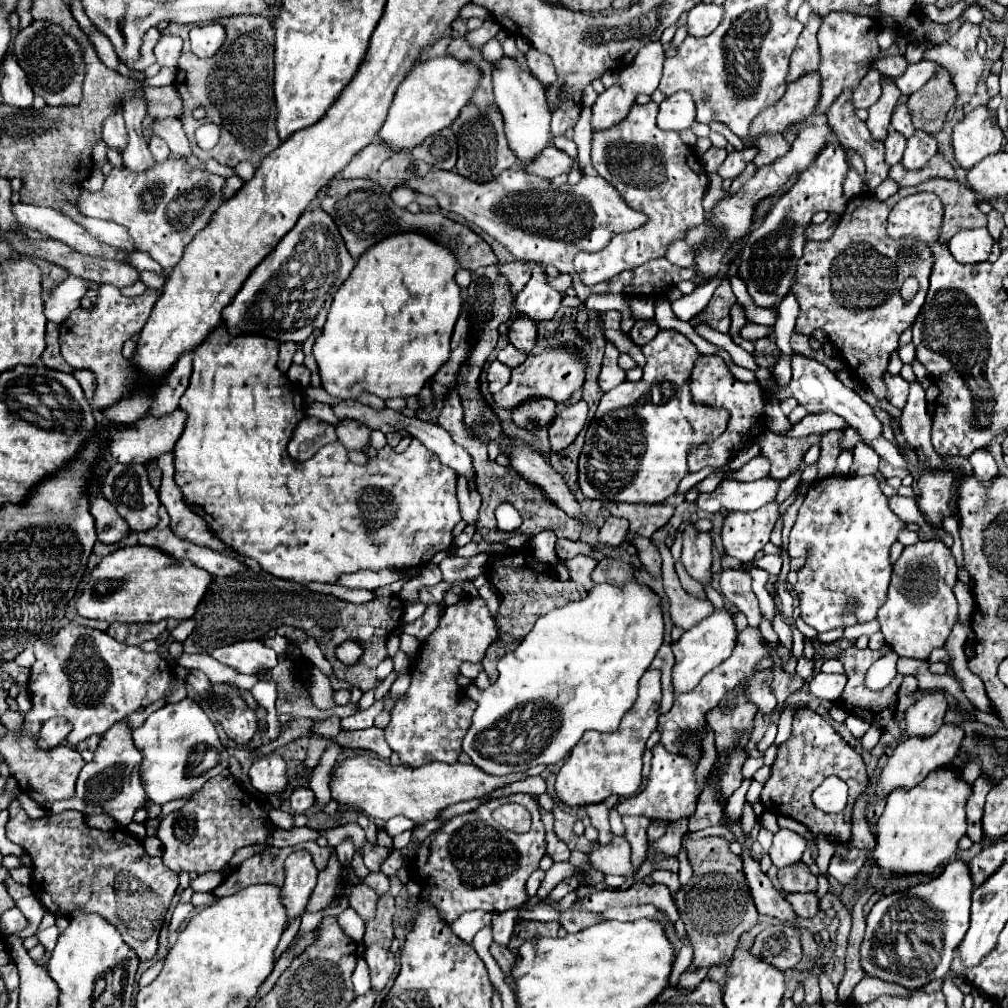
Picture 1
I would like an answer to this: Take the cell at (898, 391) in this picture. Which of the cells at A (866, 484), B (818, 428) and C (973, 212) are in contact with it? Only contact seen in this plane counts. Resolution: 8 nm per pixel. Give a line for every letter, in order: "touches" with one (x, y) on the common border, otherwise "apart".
A: apart
B: apart
C: touches (885, 384)

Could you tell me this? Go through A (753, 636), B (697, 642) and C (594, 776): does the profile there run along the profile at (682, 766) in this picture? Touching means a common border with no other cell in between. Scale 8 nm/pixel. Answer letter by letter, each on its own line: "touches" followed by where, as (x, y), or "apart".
A: touches (677, 753)
B: apart
C: touches (632, 795)

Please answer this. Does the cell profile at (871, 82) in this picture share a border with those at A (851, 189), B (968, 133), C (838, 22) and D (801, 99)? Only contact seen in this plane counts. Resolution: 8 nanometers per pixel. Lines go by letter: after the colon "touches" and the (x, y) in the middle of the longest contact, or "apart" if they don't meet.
A: apart
B: apart
C: touches (861, 79)
D: apart

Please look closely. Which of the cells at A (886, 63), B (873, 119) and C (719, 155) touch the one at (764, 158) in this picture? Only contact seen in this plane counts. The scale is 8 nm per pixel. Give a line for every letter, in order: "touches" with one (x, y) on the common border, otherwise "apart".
A: apart
B: apart
C: apart

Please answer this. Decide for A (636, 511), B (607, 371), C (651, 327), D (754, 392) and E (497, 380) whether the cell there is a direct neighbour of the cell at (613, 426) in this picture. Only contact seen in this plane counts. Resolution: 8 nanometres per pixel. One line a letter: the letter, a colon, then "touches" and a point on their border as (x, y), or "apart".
A: touches (635, 503)
B: touches (614, 386)
C: touches (652, 338)
D: touches (706, 405)
E: apart

